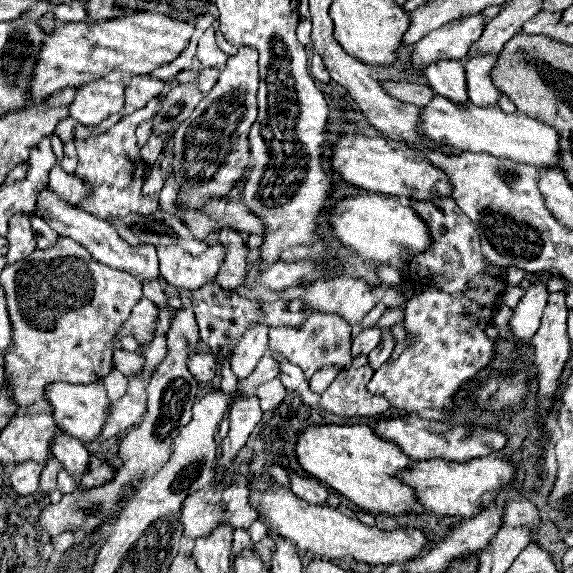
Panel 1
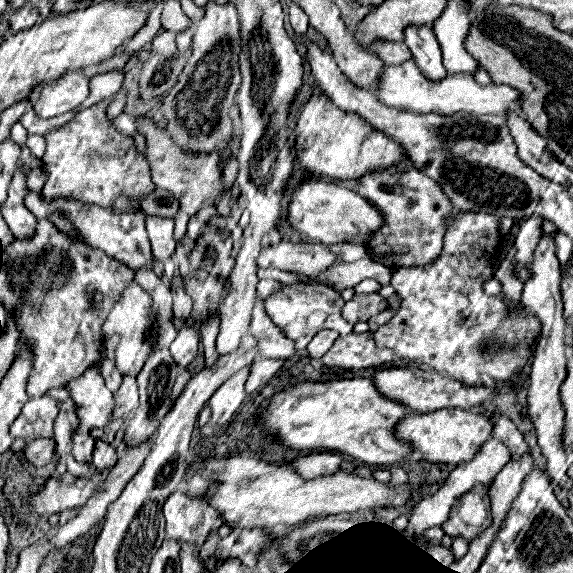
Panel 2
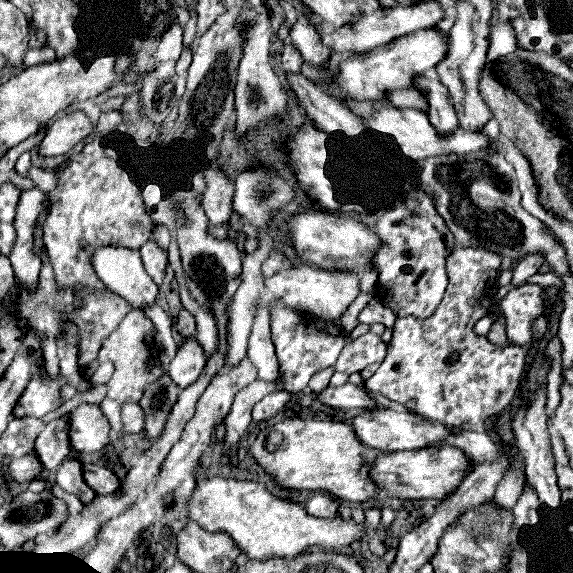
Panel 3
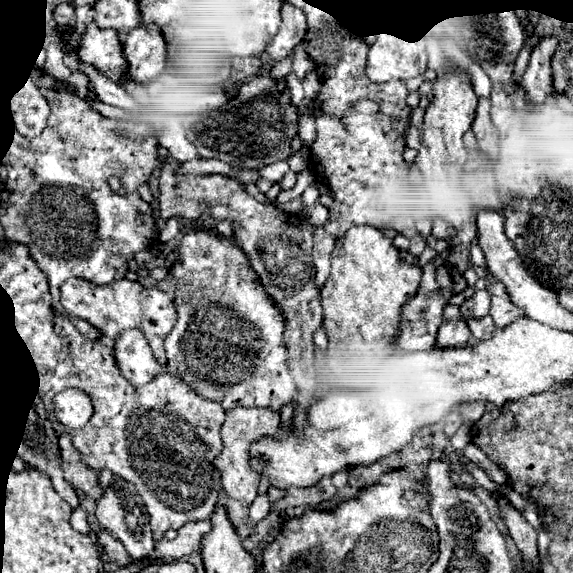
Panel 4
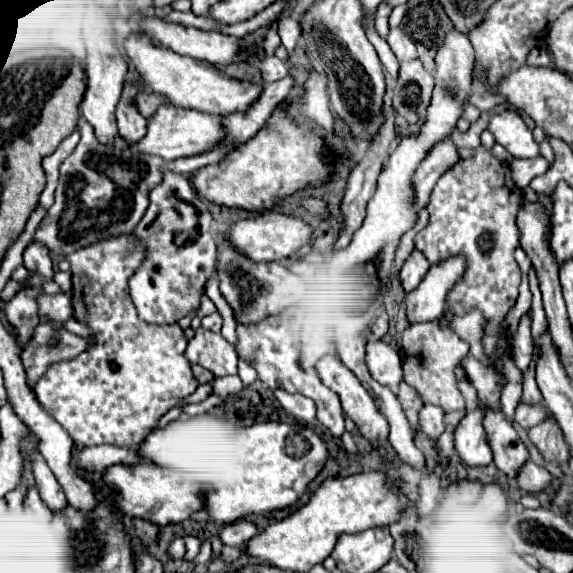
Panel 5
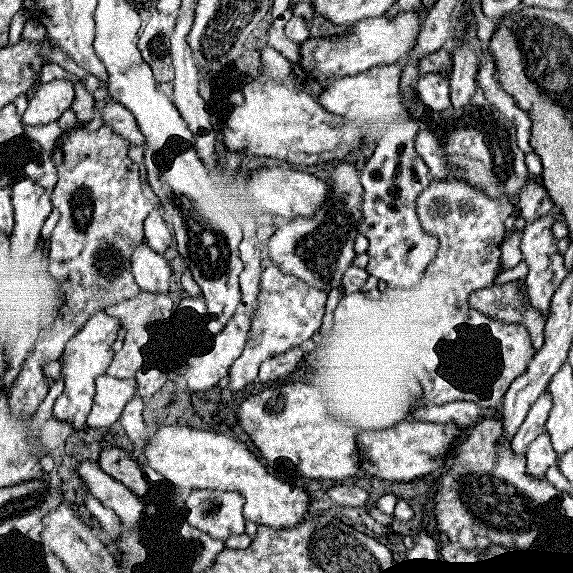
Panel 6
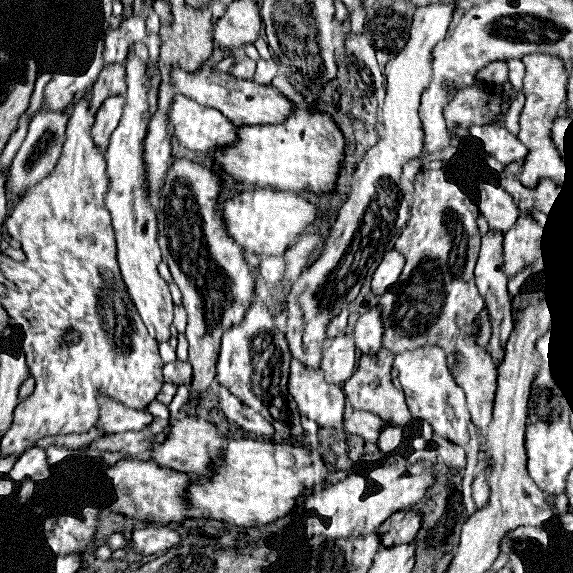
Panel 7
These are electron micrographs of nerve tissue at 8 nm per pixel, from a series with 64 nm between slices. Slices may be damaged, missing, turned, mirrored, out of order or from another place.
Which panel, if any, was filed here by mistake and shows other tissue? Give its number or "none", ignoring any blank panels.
4

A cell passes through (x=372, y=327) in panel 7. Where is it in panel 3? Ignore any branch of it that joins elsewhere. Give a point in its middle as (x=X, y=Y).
(x=122, y=271)

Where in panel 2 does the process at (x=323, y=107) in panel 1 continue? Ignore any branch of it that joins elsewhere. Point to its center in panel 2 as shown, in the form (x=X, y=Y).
(x=272, y=71)

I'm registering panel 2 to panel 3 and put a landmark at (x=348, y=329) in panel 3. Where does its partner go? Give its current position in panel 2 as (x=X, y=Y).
(x=341, y=287)

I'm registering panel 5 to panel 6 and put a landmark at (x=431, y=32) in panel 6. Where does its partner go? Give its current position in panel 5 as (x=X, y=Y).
(x=136, y=75)

